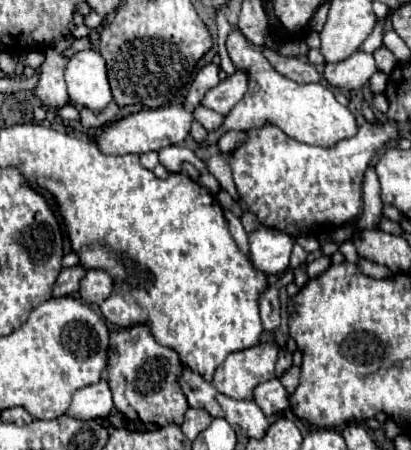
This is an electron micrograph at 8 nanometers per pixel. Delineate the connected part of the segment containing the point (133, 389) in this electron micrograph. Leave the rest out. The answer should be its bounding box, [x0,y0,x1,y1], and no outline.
[110,324,188,426]

